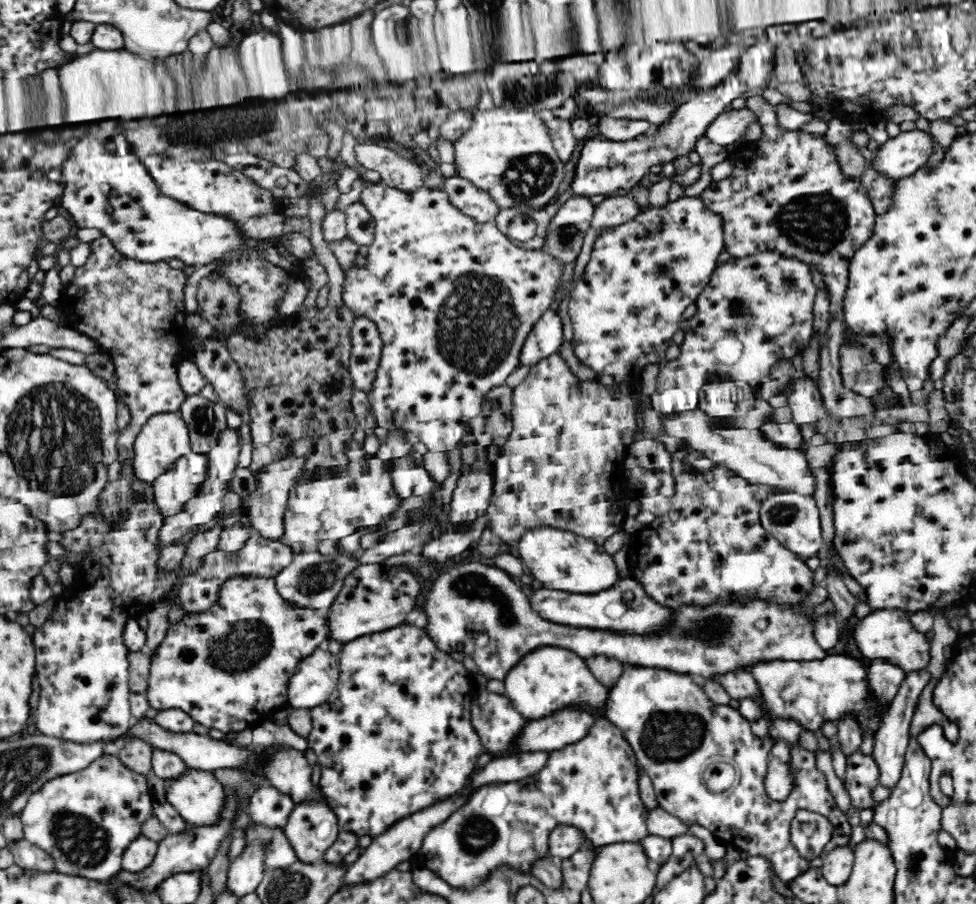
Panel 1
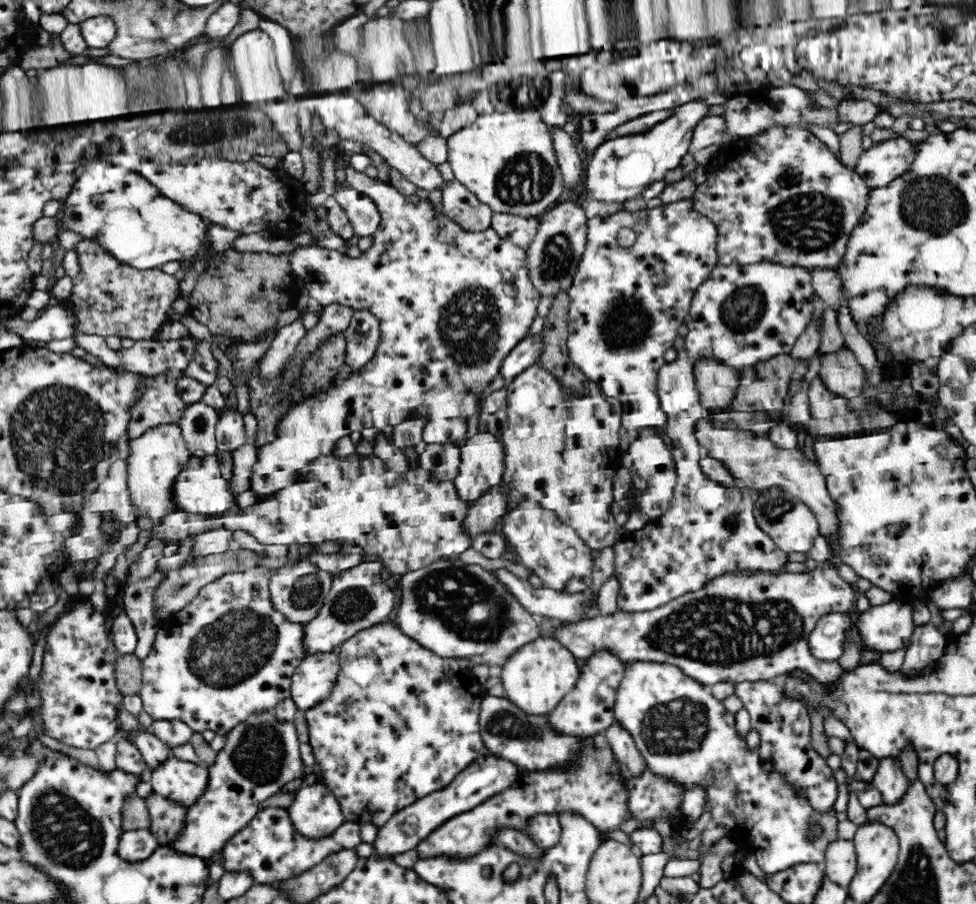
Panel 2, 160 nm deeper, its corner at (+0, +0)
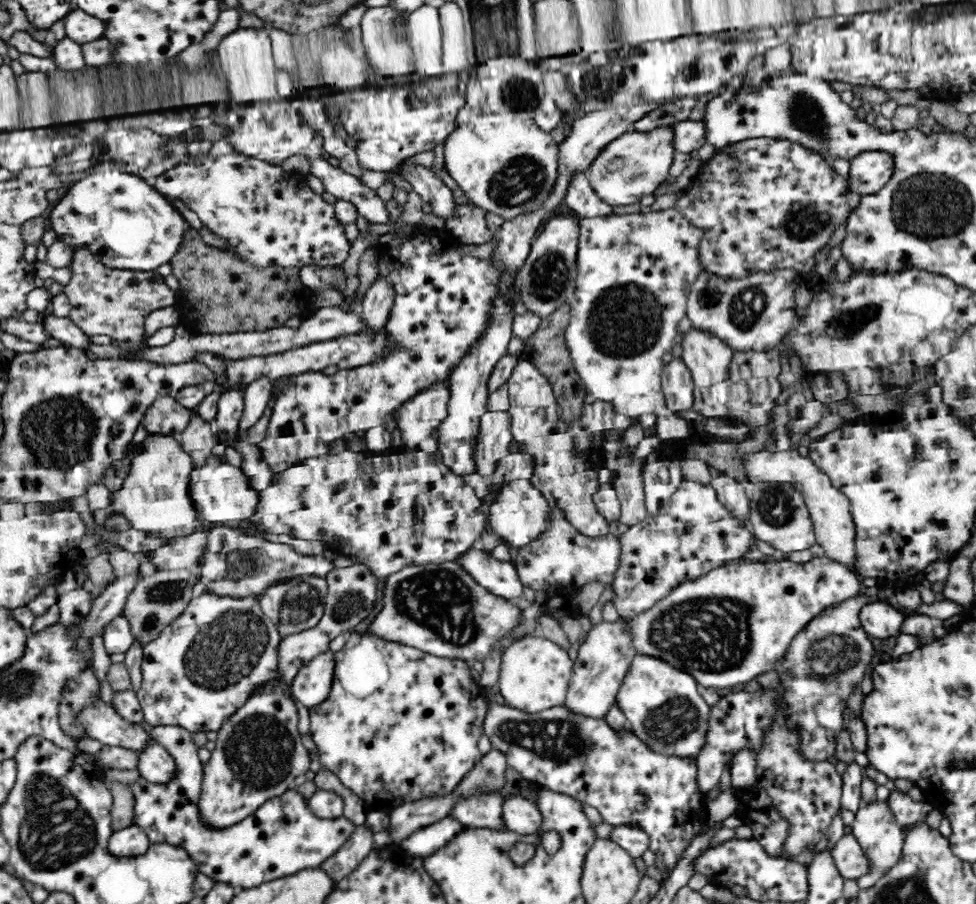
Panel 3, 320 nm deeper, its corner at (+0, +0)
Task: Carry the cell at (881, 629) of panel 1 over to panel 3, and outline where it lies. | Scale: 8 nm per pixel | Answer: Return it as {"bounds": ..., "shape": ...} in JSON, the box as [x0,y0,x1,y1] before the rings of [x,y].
{"bounds":[859,601,905,638],"shape":[[[874,601],[866,603],[859,613],[862,629],[873,638],[890,638],[901,631],[905,616],[892,605]]]}

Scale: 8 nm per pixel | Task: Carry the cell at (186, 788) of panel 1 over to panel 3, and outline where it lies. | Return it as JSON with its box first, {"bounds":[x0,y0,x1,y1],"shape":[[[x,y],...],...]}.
{"bounds":[136,735,176,784],"shape":[[[149,735],[142,750],[136,751],[136,768],[140,778],[154,784],[164,784],[172,780],[176,763],[170,753],[156,739]]]}

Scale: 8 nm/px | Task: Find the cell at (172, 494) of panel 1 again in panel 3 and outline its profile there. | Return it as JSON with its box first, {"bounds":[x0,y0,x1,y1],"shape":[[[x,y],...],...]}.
{"bounds":[189,454,260,524],"shape":[[[212,454],[202,466],[195,467],[191,472],[190,486],[189,495],[195,504],[196,510],[211,524],[218,522],[237,524],[239,520],[249,519],[256,514],[260,500],[260,490],[254,490],[254,488],[250,486],[248,476],[244,474],[241,467],[228,464],[224,456],[220,457]]]}

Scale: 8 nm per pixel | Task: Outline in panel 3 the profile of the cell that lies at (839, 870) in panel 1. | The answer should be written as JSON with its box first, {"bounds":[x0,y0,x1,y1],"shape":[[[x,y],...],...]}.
{"bounds":[829,833,873,880],"shape":[[[851,833],[839,838],[831,845],[829,851],[839,868],[840,874],[846,880],[859,879],[873,869],[871,860],[862,850],[857,838]]]}

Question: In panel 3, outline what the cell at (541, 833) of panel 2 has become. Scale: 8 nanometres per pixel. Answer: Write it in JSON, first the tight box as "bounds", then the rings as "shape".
{"bounds":[502,792,541,834],"shape":[[[510,792],[503,796],[502,821],[505,829],[518,834],[530,834],[541,828],[540,811],[530,799]]]}

